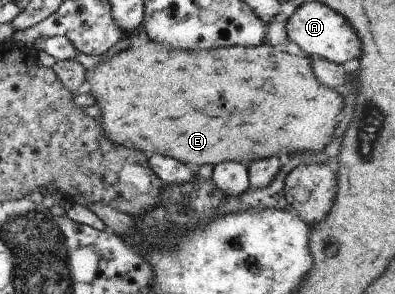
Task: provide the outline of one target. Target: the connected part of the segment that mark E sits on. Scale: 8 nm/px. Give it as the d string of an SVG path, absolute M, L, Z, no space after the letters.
M144 41L140 45L128 46L123 51L116 53L110 59L102 59L96 67L86 73L86 81L83 90L94 97L94 103L100 107L100 117L102 123L102 131L104 137L110 139L116 145L126 148L138 149L144 154L160 153L160 155L170 155L172 159L180 161L180 163L191 165L194 169L204 163L216 165L220 161L262 161L268 157L280 157L282 153L278 151L286 151L286 155L292 155L292 151L320 151L328 139L330 133L336 125L334 117L338 115L338 111L342 109L342 99L338 93L330 91L328 87L314 83L314 73L310 67L308 57L290 55L282 51L274 51L272 46L260 44L254 47L232 46L224 47L224 49L208 49L208 51L180 51L180 49L170 49L170 47L162 47L154 41Z

